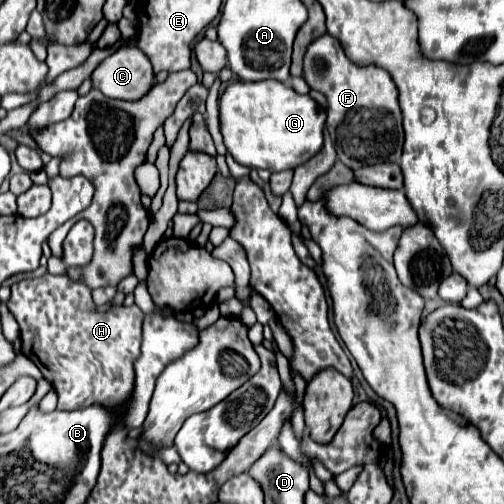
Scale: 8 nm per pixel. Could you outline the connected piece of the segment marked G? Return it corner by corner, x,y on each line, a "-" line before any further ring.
271,79
255,83
235,81
219,97
219,123
227,151
239,165
255,169
269,169
269,171
283,171
289,167
295,169
297,165
311,159
323,147
325,117
327,117
325,111
319,109
309,95
299,95
291,89
291,85

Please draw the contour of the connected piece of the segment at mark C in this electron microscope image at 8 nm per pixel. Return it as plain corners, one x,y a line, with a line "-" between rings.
125,45
105,57
91,73
93,89
99,89
111,99
135,101
141,99
153,85
151,61
135,45

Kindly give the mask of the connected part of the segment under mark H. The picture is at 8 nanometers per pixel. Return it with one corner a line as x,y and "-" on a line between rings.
43,275
39,279
25,279
11,287
11,299
7,303
21,327
23,353
37,363
43,377
55,387
59,395
57,409
81,409
95,401
105,407
119,407
133,391
133,363
139,357
141,323
143,313
137,305
113,307
109,311
95,311
91,289
83,283
71,281
67,275

